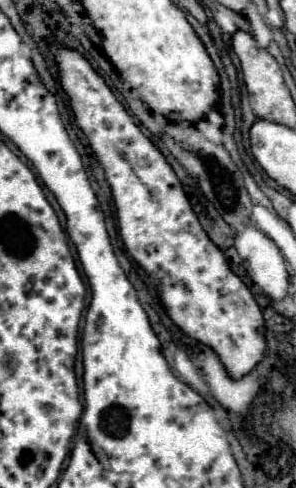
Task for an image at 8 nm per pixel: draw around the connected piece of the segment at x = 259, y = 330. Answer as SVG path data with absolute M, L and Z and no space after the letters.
M53 46L53 56L75 120L105 168L127 252L159 286L171 320L191 338L211 346L233 378L245 376L265 352L265 322L251 290L229 270L221 250L203 232L173 168L143 136L103 78L75 50Z

